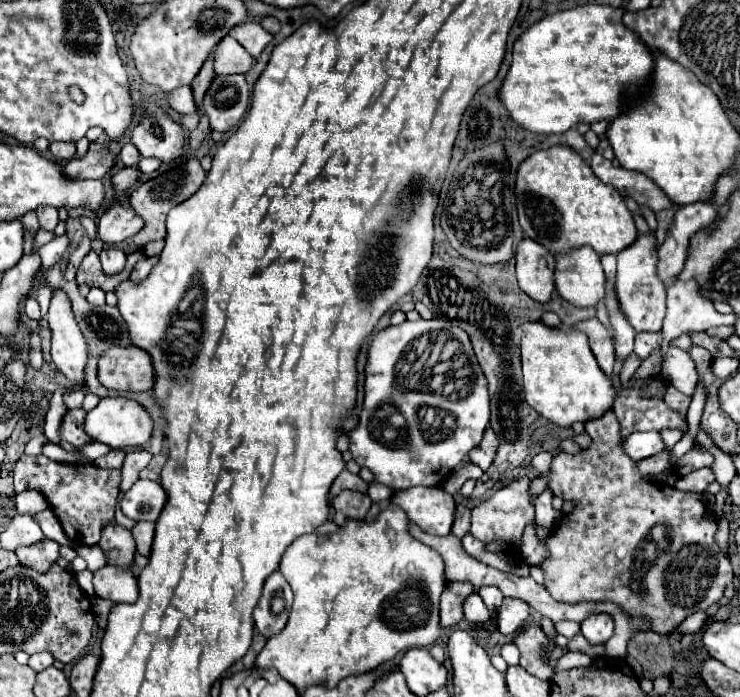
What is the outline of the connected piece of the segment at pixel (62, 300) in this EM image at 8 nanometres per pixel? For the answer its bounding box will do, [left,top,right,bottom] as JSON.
[47,292,87,386]

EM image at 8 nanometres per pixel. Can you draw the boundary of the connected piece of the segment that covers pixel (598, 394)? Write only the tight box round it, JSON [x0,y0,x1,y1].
[521,322,617,428]

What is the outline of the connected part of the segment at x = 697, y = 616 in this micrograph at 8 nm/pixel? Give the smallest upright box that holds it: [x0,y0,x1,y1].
[679,610,709,634]

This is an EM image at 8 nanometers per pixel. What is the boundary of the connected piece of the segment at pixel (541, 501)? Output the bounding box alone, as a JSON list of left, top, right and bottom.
[535,488,563,531]

